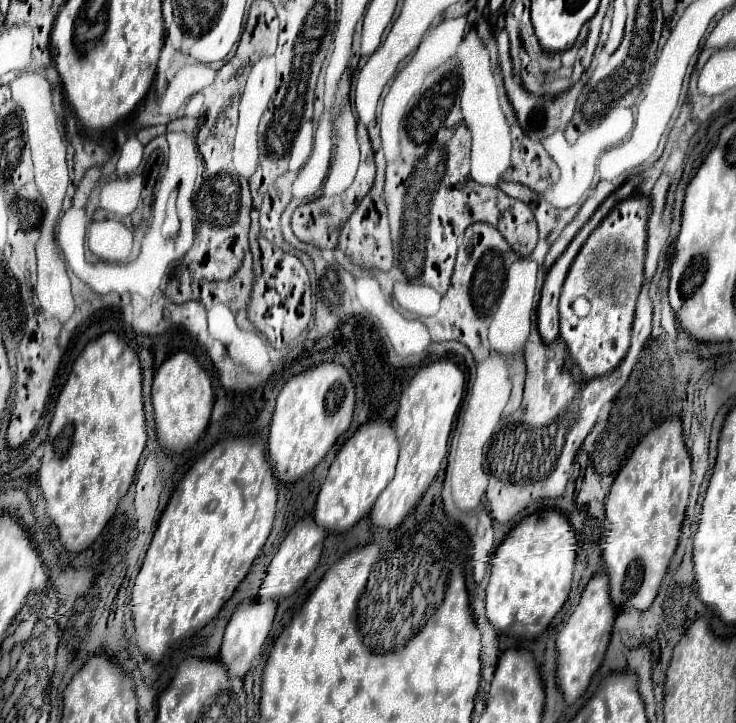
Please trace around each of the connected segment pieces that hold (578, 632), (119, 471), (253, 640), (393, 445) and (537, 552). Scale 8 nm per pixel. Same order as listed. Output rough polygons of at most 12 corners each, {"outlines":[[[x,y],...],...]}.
{"outlines":[[[609,579],[587,583],[557,643],[557,681],[573,705],[609,645]],[[87,343],[37,483],[69,553],[101,535],[147,431],[139,359]],[[243,601],[219,659],[243,679],[261,651],[277,601]],[[367,421],[321,485],[315,521],[343,533],[395,475],[399,443]],[[523,519],[491,557],[487,619],[539,637],[567,601],[575,531]]]}

